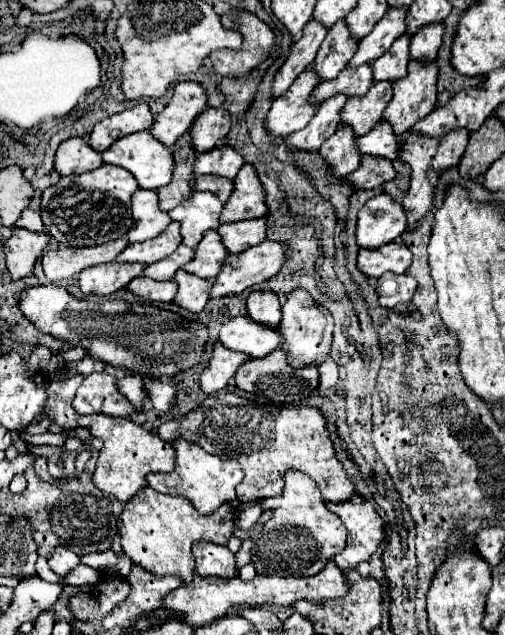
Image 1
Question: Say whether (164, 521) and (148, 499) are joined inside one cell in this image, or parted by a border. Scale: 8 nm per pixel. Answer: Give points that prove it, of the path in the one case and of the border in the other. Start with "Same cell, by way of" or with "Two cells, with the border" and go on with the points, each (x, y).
Same cell, by way of (165, 516)

